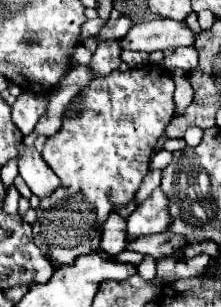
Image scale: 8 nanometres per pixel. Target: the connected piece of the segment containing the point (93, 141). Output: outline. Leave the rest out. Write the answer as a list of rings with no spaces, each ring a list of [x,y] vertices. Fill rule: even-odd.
[[[154,66],[132,68],[126,72],[110,72],[104,78],[90,80],[82,92],[82,110],[74,118],[64,118],[62,128],[50,136],[44,144],[42,158],[60,178],[60,194],[62,198],[54,208],[44,208],[44,202],[36,210],[36,222],[32,224],[32,232],[36,232],[36,246],[44,250],[50,262],[68,264],[76,260],[80,254],[90,254],[100,248],[100,236],[104,220],[108,220],[108,212],[114,212],[118,206],[126,206],[134,200],[142,178],[148,172],[152,148],[158,138],[164,134],[166,126],[174,118],[174,80],[168,72],[158,70]]]

